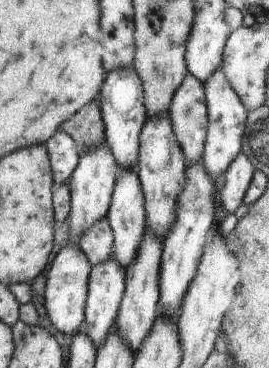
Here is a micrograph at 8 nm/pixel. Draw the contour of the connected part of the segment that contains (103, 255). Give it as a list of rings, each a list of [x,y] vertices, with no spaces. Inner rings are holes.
[[[100,219],[92,225],[86,235],[80,237],[79,248],[87,255],[92,267],[106,263],[114,255],[114,233],[108,219]]]

